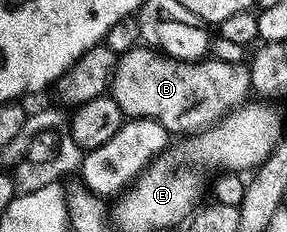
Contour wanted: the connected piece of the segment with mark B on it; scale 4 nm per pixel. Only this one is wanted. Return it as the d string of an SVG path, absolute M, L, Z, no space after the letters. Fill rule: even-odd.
M134 45L120 56L111 87L126 90L126 97L133 99L132 118L158 119L171 133L196 133L250 98L250 68L212 57L196 61L172 59L148 45Z

